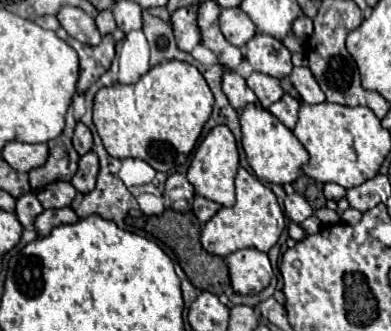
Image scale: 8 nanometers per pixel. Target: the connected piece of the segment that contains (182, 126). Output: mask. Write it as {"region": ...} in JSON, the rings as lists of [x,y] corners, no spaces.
{"region":[[[164,61],[154,65],[134,85],[116,83],[102,87],[94,97],[94,125],[112,157],[136,157],[148,161],[156,171],[168,173],[188,161],[212,107],[214,95],[194,65]]]}

